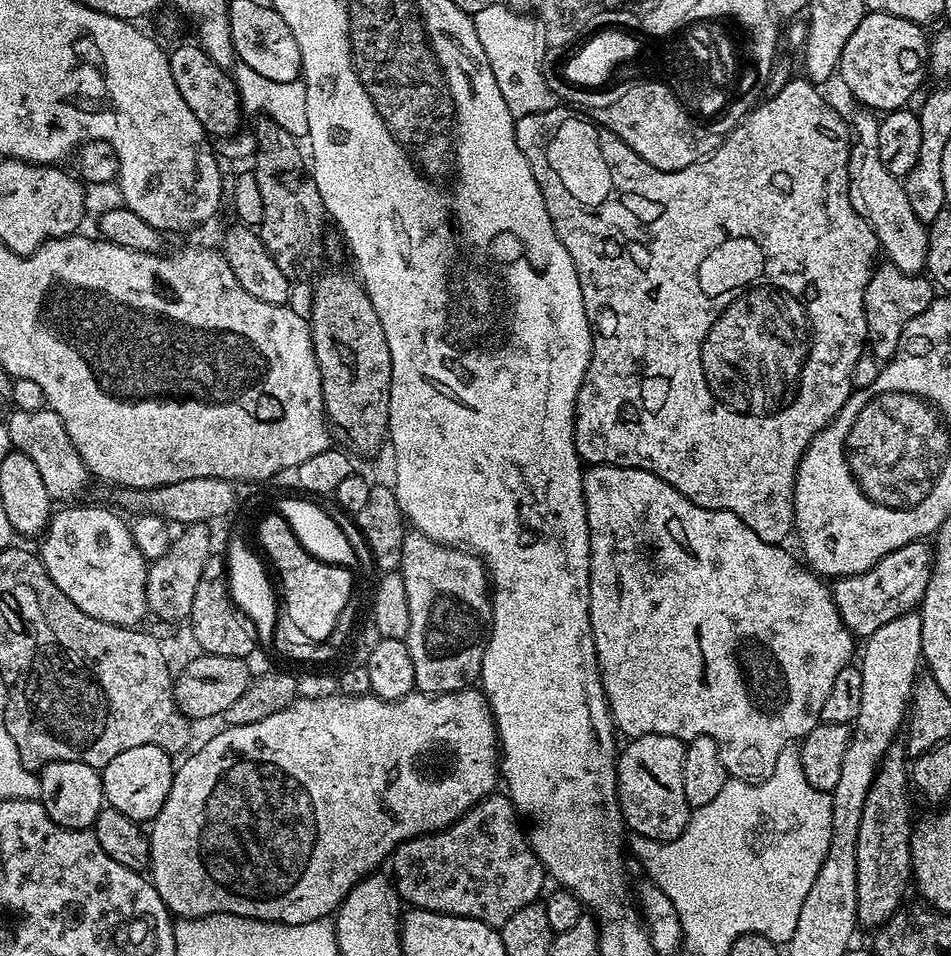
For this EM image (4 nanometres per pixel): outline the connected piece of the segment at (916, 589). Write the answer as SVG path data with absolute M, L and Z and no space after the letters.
M927 539L915 540L886 554L886 558L882 558L877 564L870 566L870 570L866 570L862 574L839 577L831 585L832 600L836 603L836 609L845 628L857 637L867 638L870 634L874 634L874 630L878 630L878 626L886 626L886 622L890 622L906 612L919 609L922 598L926 594L926 585L930 583L933 555L933 545Z

